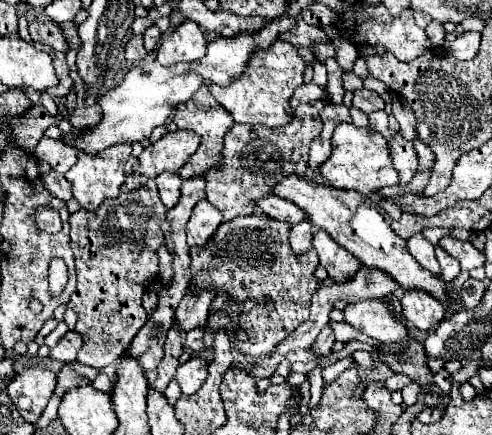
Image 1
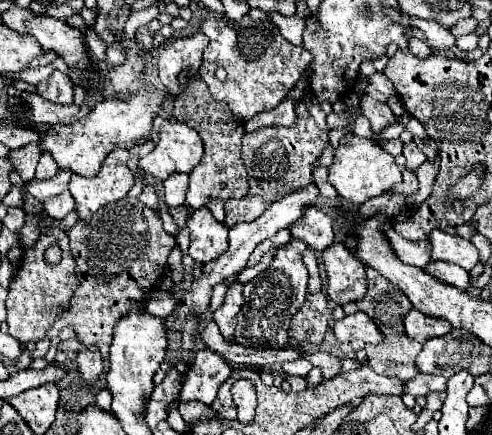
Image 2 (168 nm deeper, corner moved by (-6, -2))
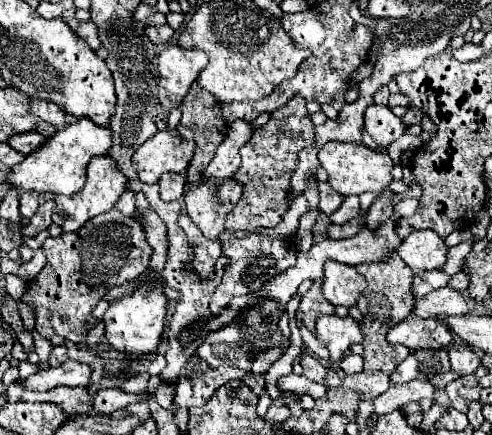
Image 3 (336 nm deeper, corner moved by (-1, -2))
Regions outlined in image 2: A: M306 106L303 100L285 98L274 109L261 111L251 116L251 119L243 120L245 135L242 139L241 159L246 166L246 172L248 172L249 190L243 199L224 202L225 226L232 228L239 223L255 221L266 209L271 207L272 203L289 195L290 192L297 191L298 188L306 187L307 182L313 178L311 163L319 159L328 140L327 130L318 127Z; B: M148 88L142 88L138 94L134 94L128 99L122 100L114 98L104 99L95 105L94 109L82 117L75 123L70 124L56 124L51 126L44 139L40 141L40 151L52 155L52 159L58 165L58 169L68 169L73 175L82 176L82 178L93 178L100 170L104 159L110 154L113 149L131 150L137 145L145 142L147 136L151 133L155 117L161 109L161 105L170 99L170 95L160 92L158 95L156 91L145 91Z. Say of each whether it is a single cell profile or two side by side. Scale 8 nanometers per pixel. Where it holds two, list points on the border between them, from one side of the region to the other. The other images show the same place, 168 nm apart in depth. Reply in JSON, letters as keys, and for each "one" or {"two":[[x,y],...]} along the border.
{"A":{"two":[[299,100],[294,106],[296,118],[292,123],[286,126],[266,126],[245,134]]},"B":"one"}

